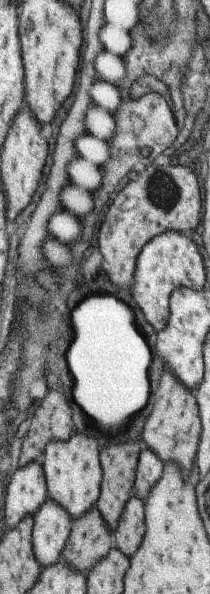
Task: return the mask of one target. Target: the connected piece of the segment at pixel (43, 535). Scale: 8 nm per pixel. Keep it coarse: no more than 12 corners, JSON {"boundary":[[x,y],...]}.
{"boundary":[[48,498],[32,517],[42,570],[60,558],[72,520]]}

